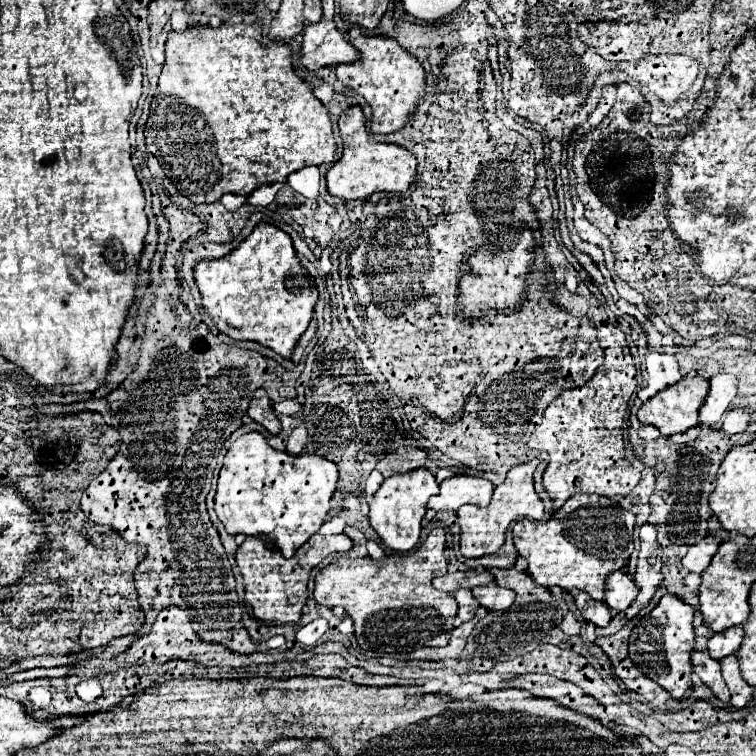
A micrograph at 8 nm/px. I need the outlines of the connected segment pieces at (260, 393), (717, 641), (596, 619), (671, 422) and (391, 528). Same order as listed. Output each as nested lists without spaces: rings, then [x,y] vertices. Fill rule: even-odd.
[[[260,388],[254,392],[254,398],[250,402],[250,408],[248,408],[248,416],[262,424],[270,434],[278,434],[280,432],[280,420],[276,418],[274,410],[272,410],[272,402],[268,398],[268,394]]]
[[[732,626],[720,634],[714,634],[708,640],[708,654],[714,660],[722,660],[728,654],[734,654],[742,642],[742,626]]]
[[[580,592],[576,596],[576,606],[580,610],[580,614],[584,616],[584,620],[596,624],[596,626],[608,626],[612,614],[610,614],[610,608],[604,604],[604,602],[596,602],[592,600],[586,592]]]
[[[686,376],[678,384],[664,388],[654,398],[650,398],[646,404],[642,404],[638,410],[638,420],[640,420],[640,424],[658,428],[664,436],[682,434],[682,432],[698,426],[698,410],[704,404],[708,390],[710,390],[708,380],[704,380],[700,376]]]
[[[418,468],[412,472],[404,472],[404,474],[386,478],[382,482],[380,490],[374,494],[374,498],[370,502],[370,514],[368,514],[370,526],[380,536],[382,544],[396,552],[412,550],[420,538],[420,530],[422,530],[420,522],[426,514],[426,502],[436,492],[438,492],[438,484],[426,468]]]

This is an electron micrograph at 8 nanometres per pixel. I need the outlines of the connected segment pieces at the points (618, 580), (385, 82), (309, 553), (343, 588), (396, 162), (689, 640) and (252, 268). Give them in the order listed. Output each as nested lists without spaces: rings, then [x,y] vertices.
[[[620,570],[612,572],[606,578],[606,598],[604,602],[612,608],[612,610],[626,610],[638,596],[638,588],[632,580],[630,574],[624,574]]]
[[[352,26],[348,30],[352,44],[356,44],[360,58],[352,64],[338,64],[336,76],[342,84],[354,88],[362,94],[372,108],[372,132],[374,134],[390,134],[398,132],[406,122],[410,112],[414,110],[418,98],[424,90],[424,68],[422,64],[406,52],[396,40],[384,36],[366,36],[364,30]]]
[[[316,534],[308,544],[302,544],[292,558],[280,556],[278,550],[272,550],[262,538],[246,538],[244,544],[236,550],[236,564],[244,576],[246,586],[246,606],[252,612],[254,618],[262,622],[276,622],[276,624],[298,624],[302,618],[302,610],[306,606],[306,586],[312,568],[316,568],[326,556],[334,552],[348,552],[354,546],[354,542],[346,534],[338,536],[322,536]]]
[[[434,528],[424,540],[424,544],[412,554],[404,554],[404,556],[392,554],[380,560],[374,560],[370,556],[356,558],[356,560],[342,558],[338,564],[330,564],[322,568],[316,574],[314,600],[328,608],[342,606],[346,610],[346,614],[354,622],[354,636],[362,650],[374,650],[380,654],[406,654],[406,652],[412,652],[412,648],[446,646],[450,640],[450,632],[454,628],[458,606],[452,594],[440,592],[432,586],[432,578],[444,576],[448,566],[444,558],[444,548],[446,548],[444,534],[446,534],[444,528]]]
[[[360,106],[346,108],[340,116],[340,136],[344,142],[342,158],[326,172],[328,192],[342,200],[366,200],[374,192],[406,192],[416,174],[416,158],[398,144],[376,142],[366,132],[366,118]]]
[[[668,594],[658,602],[658,606],[648,616],[640,618],[640,622],[632,628],[630,634],[630,646],[628,646],[630,660],[644,676],[658,682],[664,690],[668,690],[672,698],[682,698],[692,684],[690,652],[694,650],[694,638],[696,638],[692,620],[694,620],[694,608],[682,602],[680,598]]]
[[[260,222],[254,228],[254,232],[232,254],[220,258],[220,260],[198,262],[194,268],[194,278],[196,278],[198,290],[202,294],[202,306],[206,308],[208,316],[214,322],[218,322],[222,318],[230,328],[240,330],[240,332],[234,332],[234,336],[244,338],[244,340],[254,340],[262,346],[268,346],[282,358],[290,360],[298,338],[308,328],[318,294],[316,294],[314,278],[308,274],[306,268],[302,268],[300,260],[296,258],[294,246],[292,246],[292,238],[284,230],[280,230],[272,224]]]

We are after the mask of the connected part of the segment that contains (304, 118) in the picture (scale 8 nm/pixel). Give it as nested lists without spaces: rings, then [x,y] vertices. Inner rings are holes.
[[[222,24],[218,28],[212,26],[192,26],[186,28],[184,32],[170,32],[168,40],[166,40],[166,62],[162,66],[162,74],[160,74],[160,82],[158,88],[154,92],[152,104],[150,104],[150,114],[144,126],[144,138],[146,138],[146,146],[150,150],[150,154],[160,162],[162,170],[166,172],[166,176],[170,178],[170,182],[182,192],[182,196],[190,198],[196,204],[212,204],[216,200],[220,200],[222,194],[232,192],[232,194],[252,194],[258,186],[262,184],[274,184],[280,182],[284,184],[286,178],[304,168],[304,166],[320,166],[320,164],[330,164],[336,160],[336,142],[332,136],[332,122],[328,116],[328,110],[324,108],[324,104],[314,98],[312,90],[308,88],[306,82],[302,82],[292,68],[290,62],[290,48],[286,42],[274,42],[274,40],[264,40],[258,38],[258,32],[262,32],[262,26],[256,24],[258,28],[244,28],[242,24]]]

